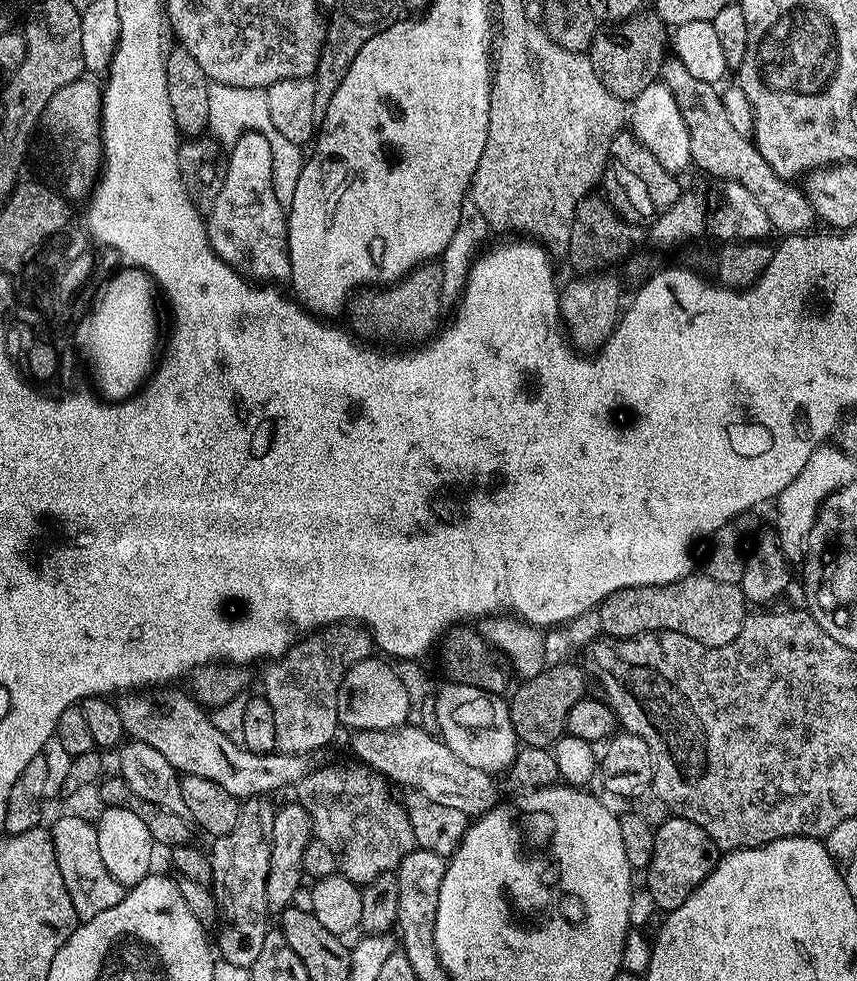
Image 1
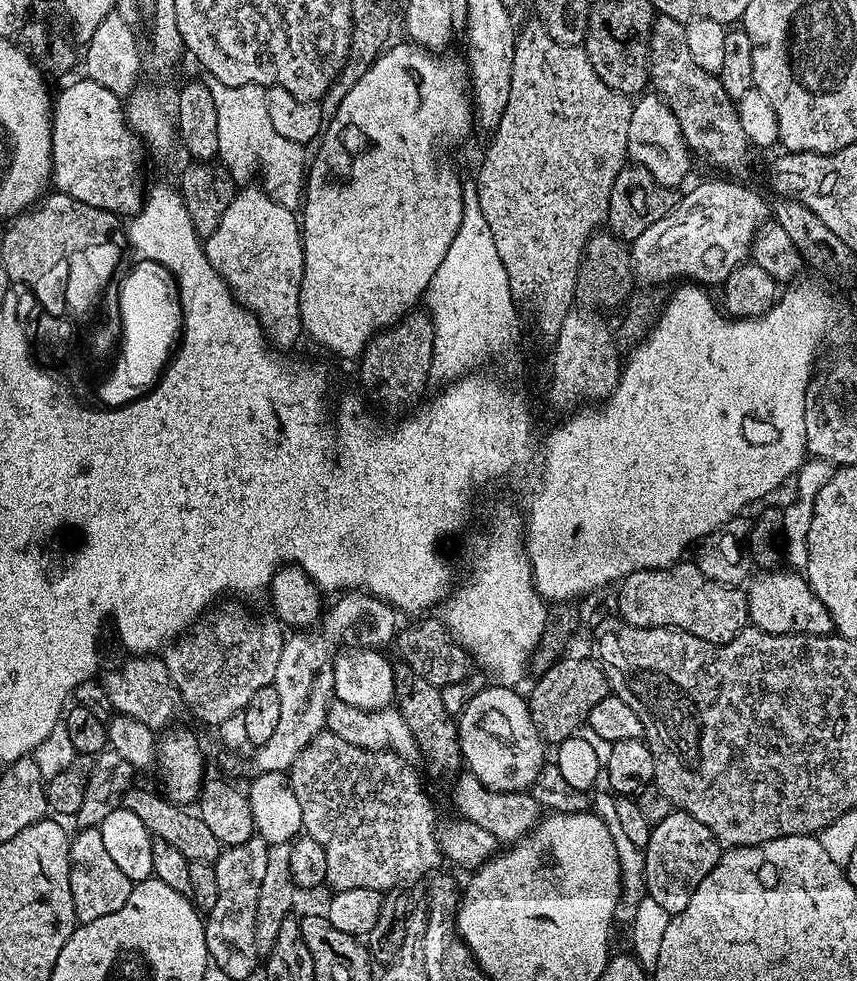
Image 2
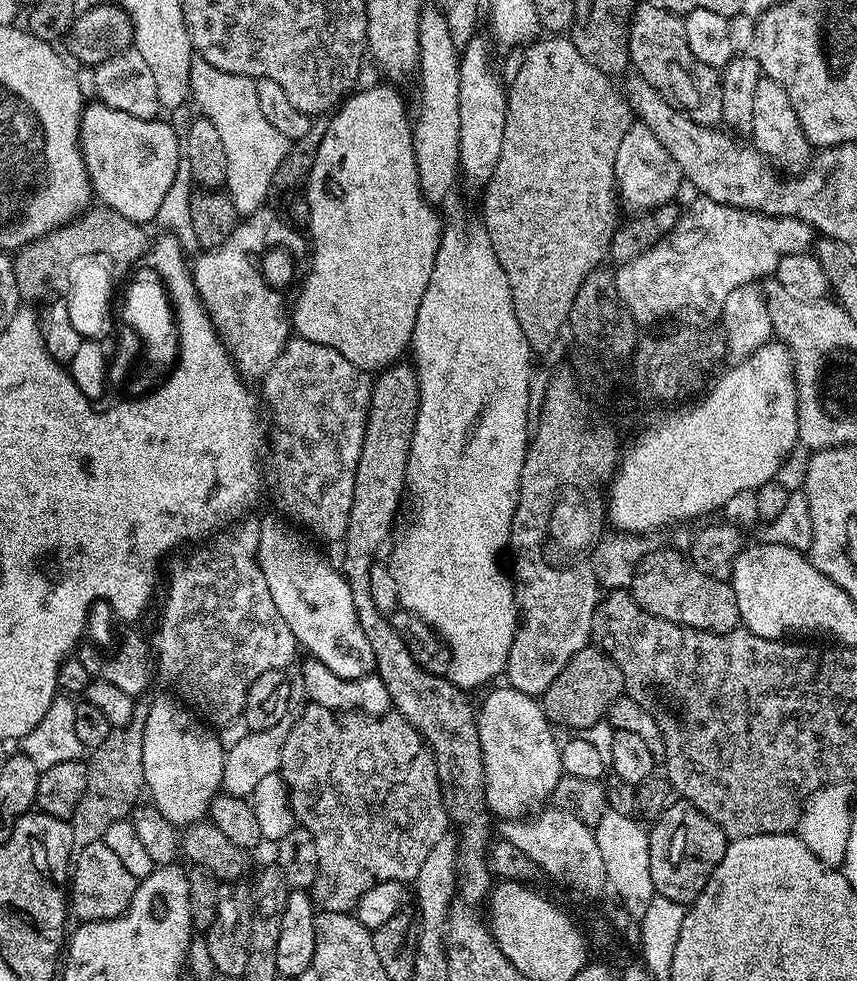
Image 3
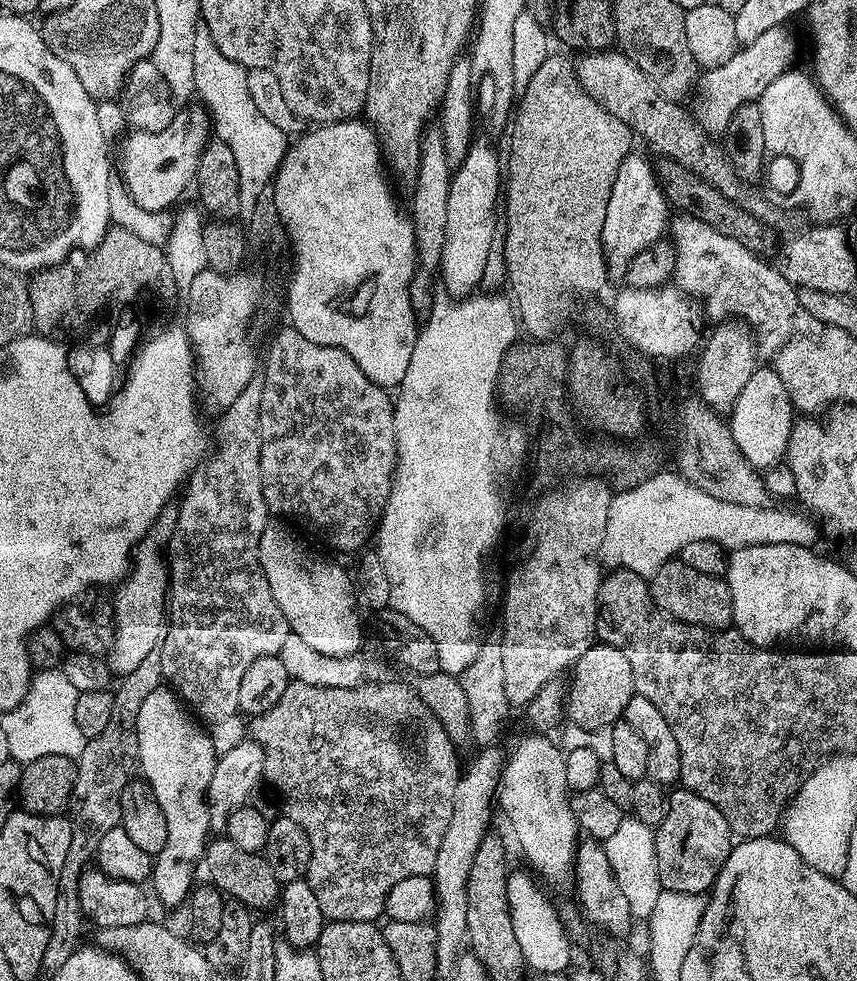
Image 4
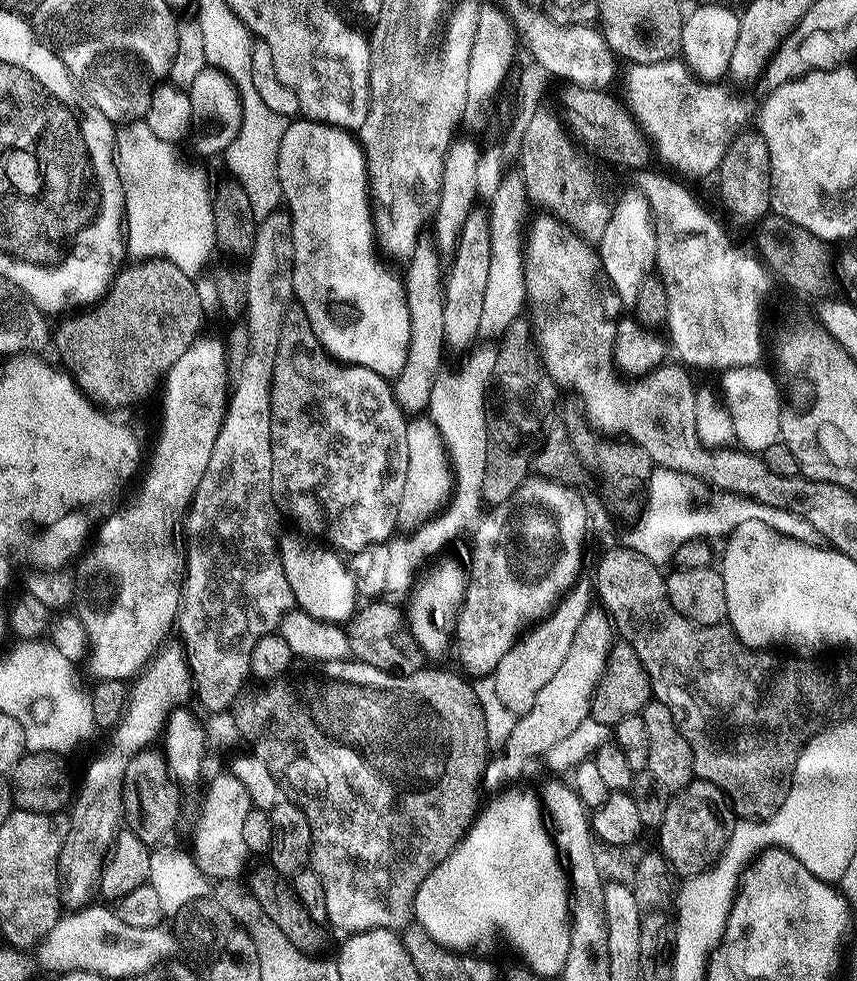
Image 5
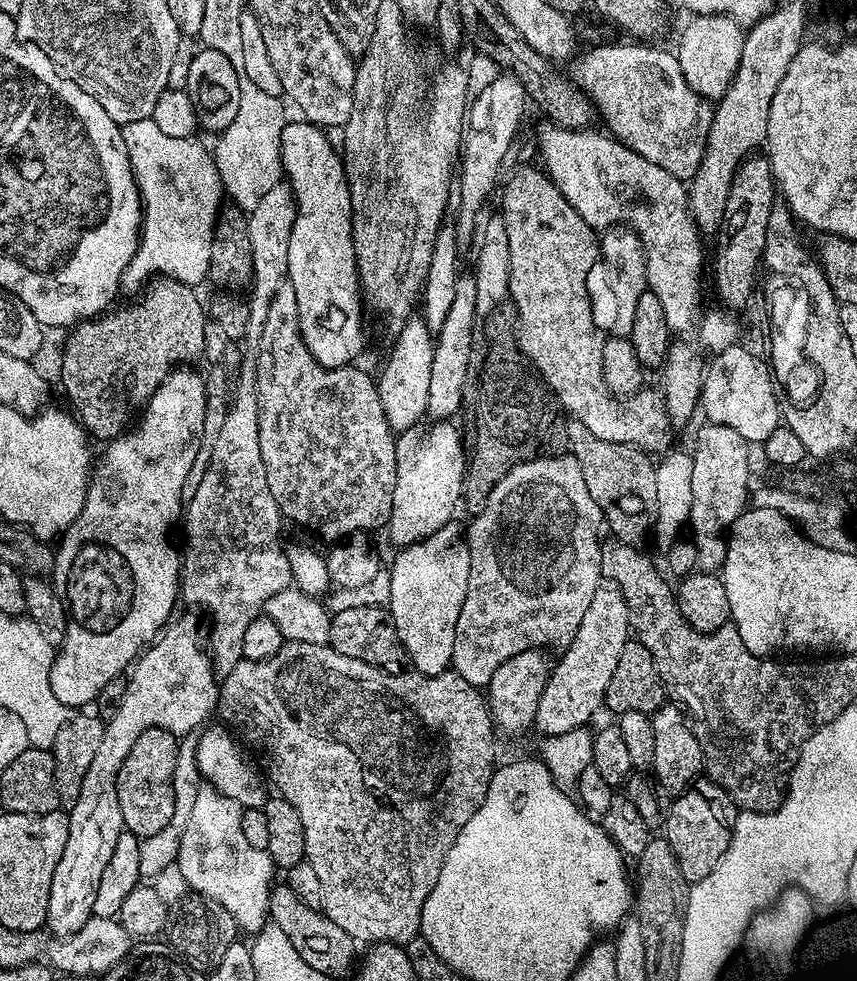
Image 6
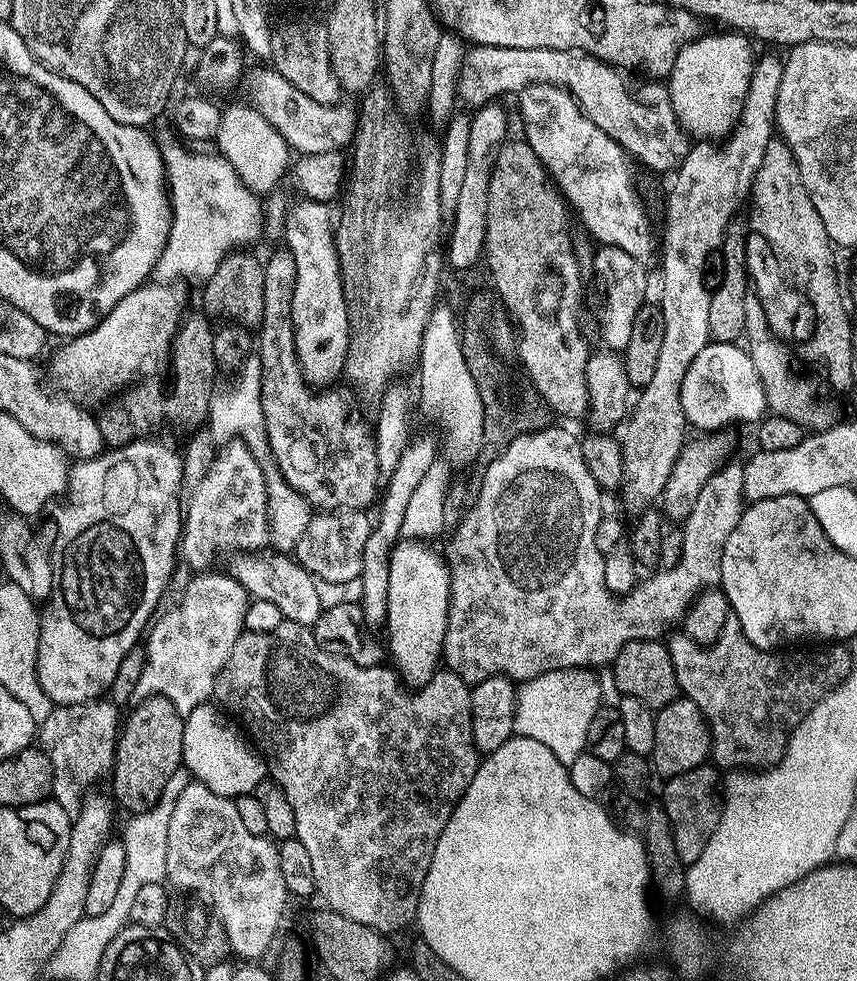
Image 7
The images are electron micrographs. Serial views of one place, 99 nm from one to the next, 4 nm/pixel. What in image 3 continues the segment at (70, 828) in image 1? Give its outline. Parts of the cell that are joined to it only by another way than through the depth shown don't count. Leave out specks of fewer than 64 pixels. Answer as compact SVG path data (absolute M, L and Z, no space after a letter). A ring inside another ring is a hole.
M103 840L90 842L90 846L79 849L75 853L70 865L70 912L73 917L77 916L77 921L87 922L89 920L113 920L118 918L128 909L130 902L136 893L138 881L126 866L122 866L122 861L110 851L110 846L106 846Z

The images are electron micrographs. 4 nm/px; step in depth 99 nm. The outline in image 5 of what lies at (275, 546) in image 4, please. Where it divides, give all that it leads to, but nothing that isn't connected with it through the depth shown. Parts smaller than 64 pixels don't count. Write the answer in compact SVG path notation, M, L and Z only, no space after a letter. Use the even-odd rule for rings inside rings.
M295 535L280 536L277 541L277 556L280 557L280 565L295 607L325 624L343 625L352 619L358 607L351 570L331 547L313 542L307 535Z

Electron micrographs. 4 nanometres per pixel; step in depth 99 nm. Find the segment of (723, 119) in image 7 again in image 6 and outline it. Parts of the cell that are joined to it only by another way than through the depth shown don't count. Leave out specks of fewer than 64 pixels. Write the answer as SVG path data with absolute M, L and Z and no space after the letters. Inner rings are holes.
M692 16L689 24L685 26L680 36L680 45L674 48L678 62L682 66L682 74L686 82L699 96L709 102L719 101L726 94L730 82L736 76L738 58L742 56L742 42L745 29L737 26L734 21L725 16Z

